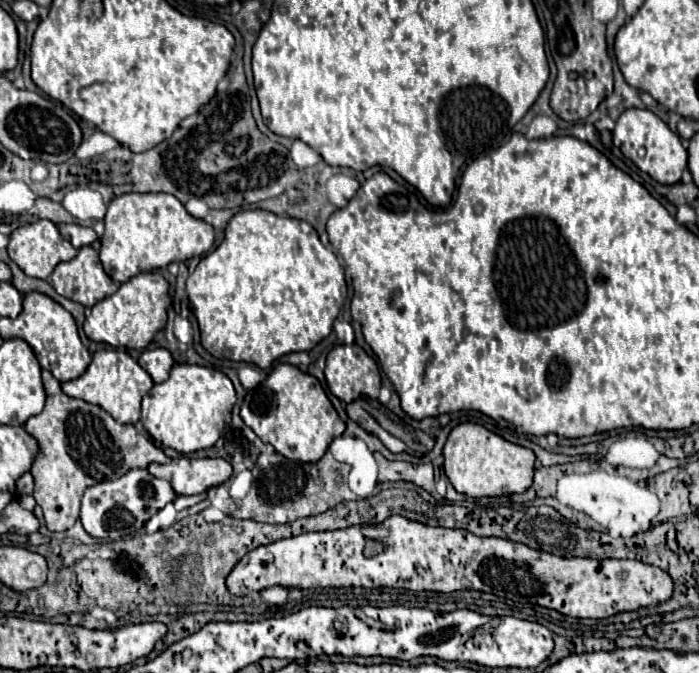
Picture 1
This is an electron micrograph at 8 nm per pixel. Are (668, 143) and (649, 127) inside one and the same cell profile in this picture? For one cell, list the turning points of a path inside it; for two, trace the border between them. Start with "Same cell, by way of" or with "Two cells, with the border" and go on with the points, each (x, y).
Same cell, by way of (658, 134)

